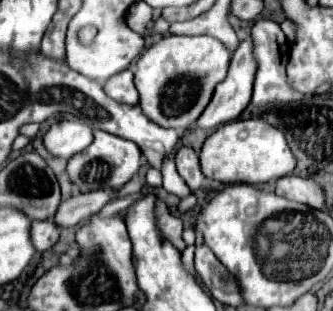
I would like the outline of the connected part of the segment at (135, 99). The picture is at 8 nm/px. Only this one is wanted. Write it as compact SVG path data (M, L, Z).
M123 70L121 74L115 74L113 78L109 78L105 82L103 90L115 102L139 104L139 92L137 92L137 88L133 84L133 72L131 70Z

